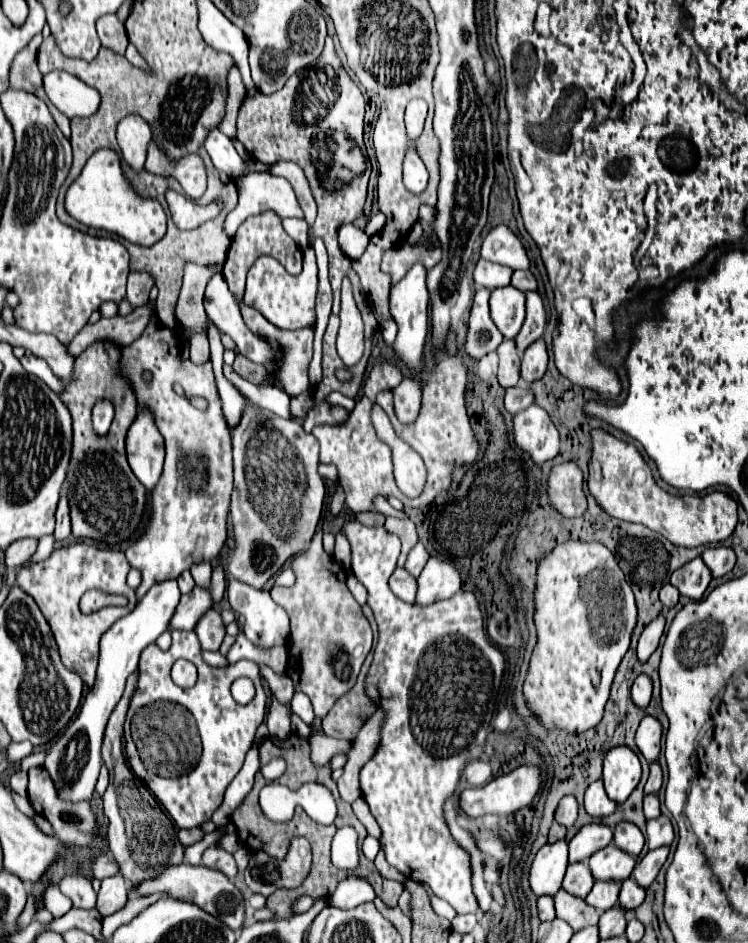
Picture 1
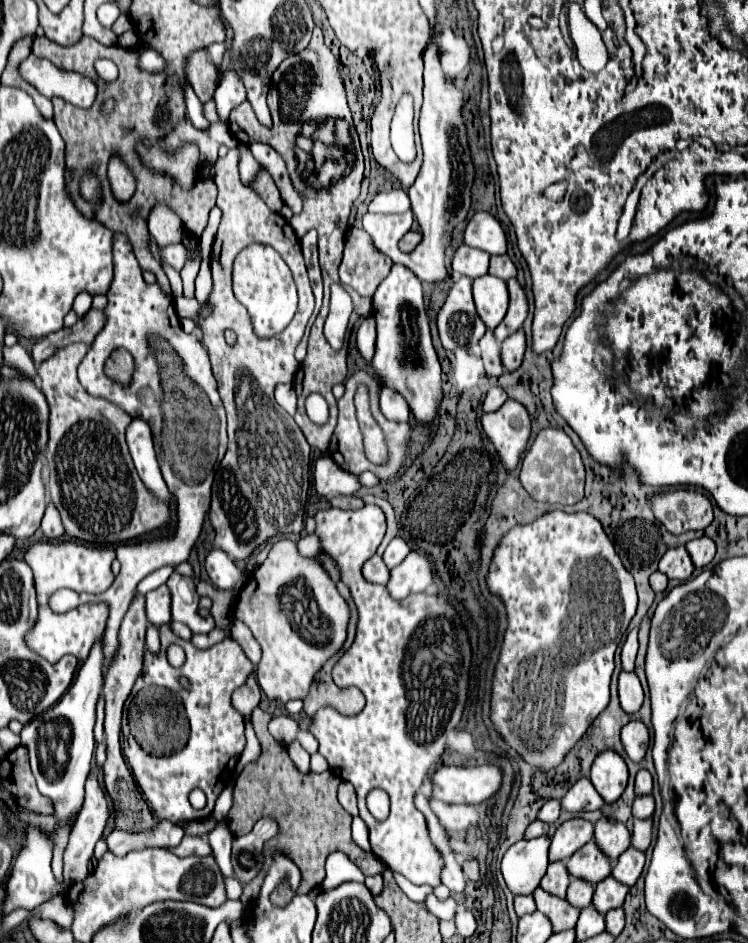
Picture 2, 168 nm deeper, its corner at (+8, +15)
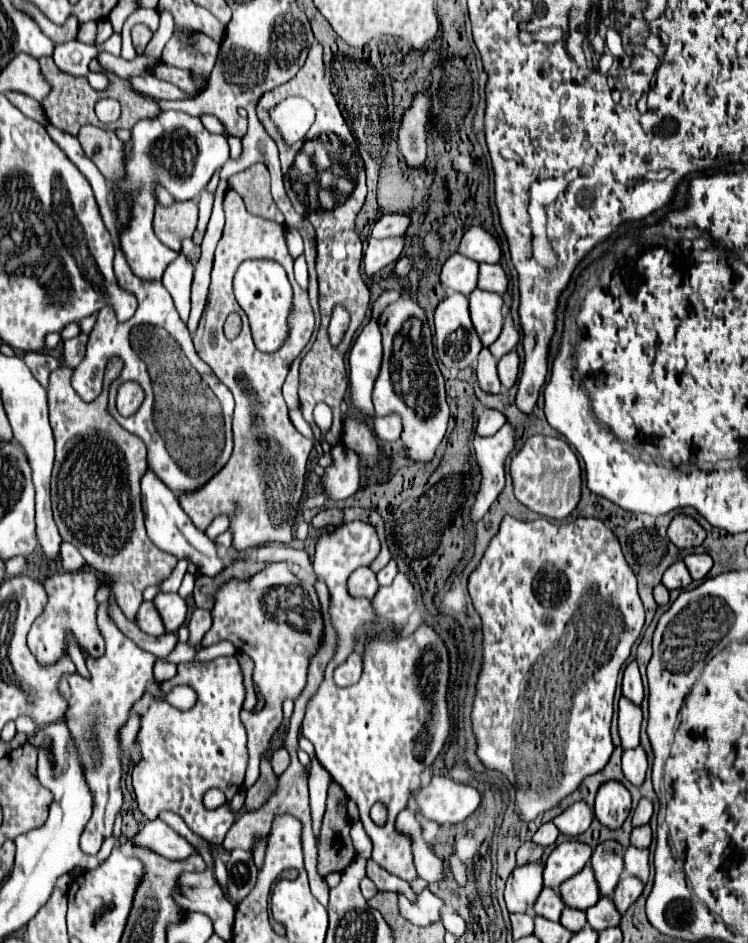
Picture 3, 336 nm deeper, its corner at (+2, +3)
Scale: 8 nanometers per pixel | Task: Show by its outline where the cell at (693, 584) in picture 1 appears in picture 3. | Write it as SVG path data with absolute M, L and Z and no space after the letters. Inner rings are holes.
M674 562L674 564L664 572L664 578L662 578L662 584L664 584L668 590L674 590L674 588L684 590L690 582L692 582L692 578L690 578L688 568L686 568L684 562Z

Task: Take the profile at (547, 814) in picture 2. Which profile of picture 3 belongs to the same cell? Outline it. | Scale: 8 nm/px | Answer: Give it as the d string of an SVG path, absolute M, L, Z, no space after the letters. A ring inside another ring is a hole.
M548 822L548 824L542 824L542 826L536 830L536 834L532 836L532 842L546 848L546 846L554 844L556 838L558 838L558 828L556 828L552 822Z

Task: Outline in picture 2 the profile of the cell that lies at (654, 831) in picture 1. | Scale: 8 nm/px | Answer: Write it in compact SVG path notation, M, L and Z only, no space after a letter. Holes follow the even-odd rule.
M634 820L634 830L632 830L632 846L646 850L652 842L652 826L654 820Z

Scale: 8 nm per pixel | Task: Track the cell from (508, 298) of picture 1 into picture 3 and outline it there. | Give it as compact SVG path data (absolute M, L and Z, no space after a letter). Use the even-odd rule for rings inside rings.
M474 290L468 296L468 304L470 304L470 318L474 324L474 330L482 342L482 346L490 346L496 338L498 332L502 330L502 298L494 292L486 292L486 290Z

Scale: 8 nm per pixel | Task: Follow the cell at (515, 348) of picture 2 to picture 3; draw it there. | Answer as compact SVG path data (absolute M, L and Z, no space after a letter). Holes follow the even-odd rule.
M514 350L500 358L498 376L500 376L500 382L502 382L502 386L504 386L506 390L514 386L514 382L516 382L516 378L518 378L518 370L520 370L520 360L518 360L518 354L516 354Z

